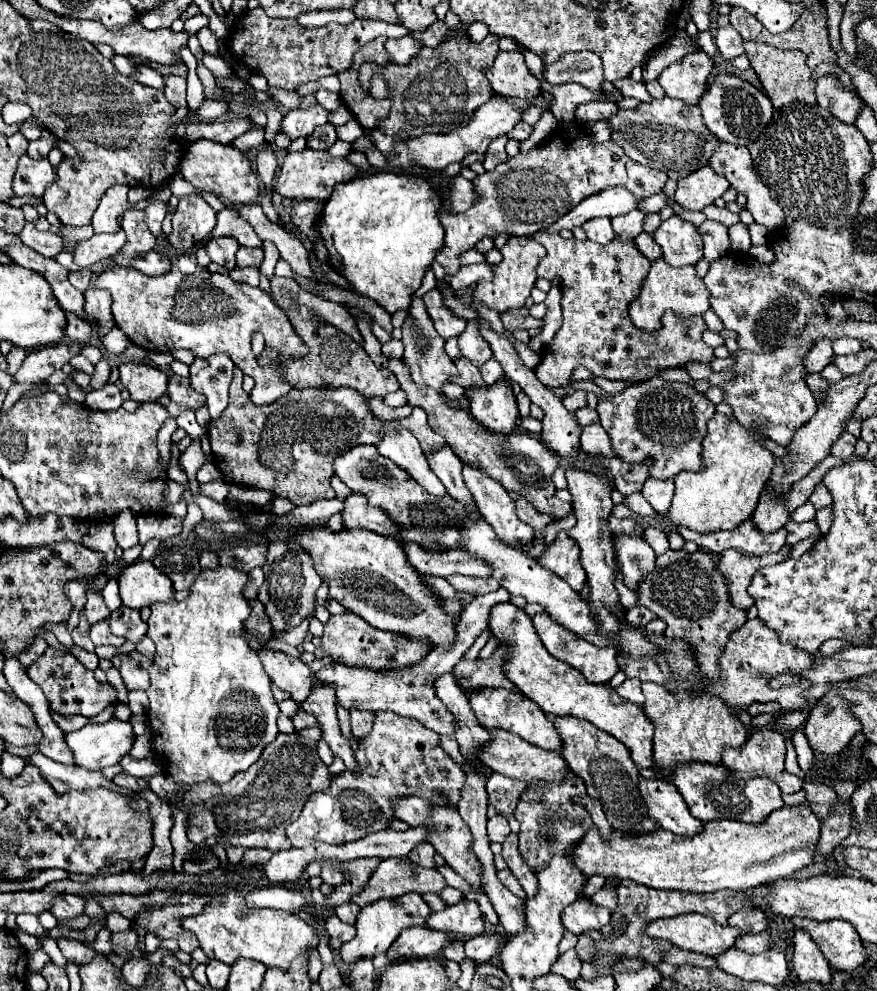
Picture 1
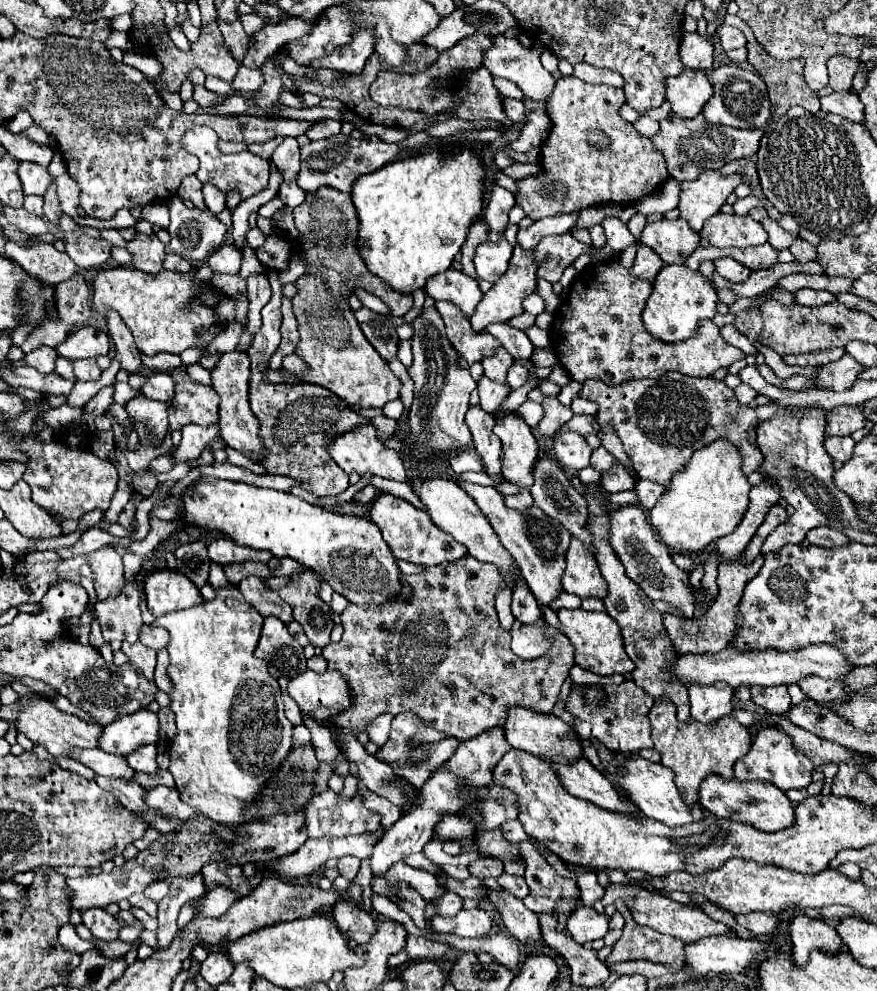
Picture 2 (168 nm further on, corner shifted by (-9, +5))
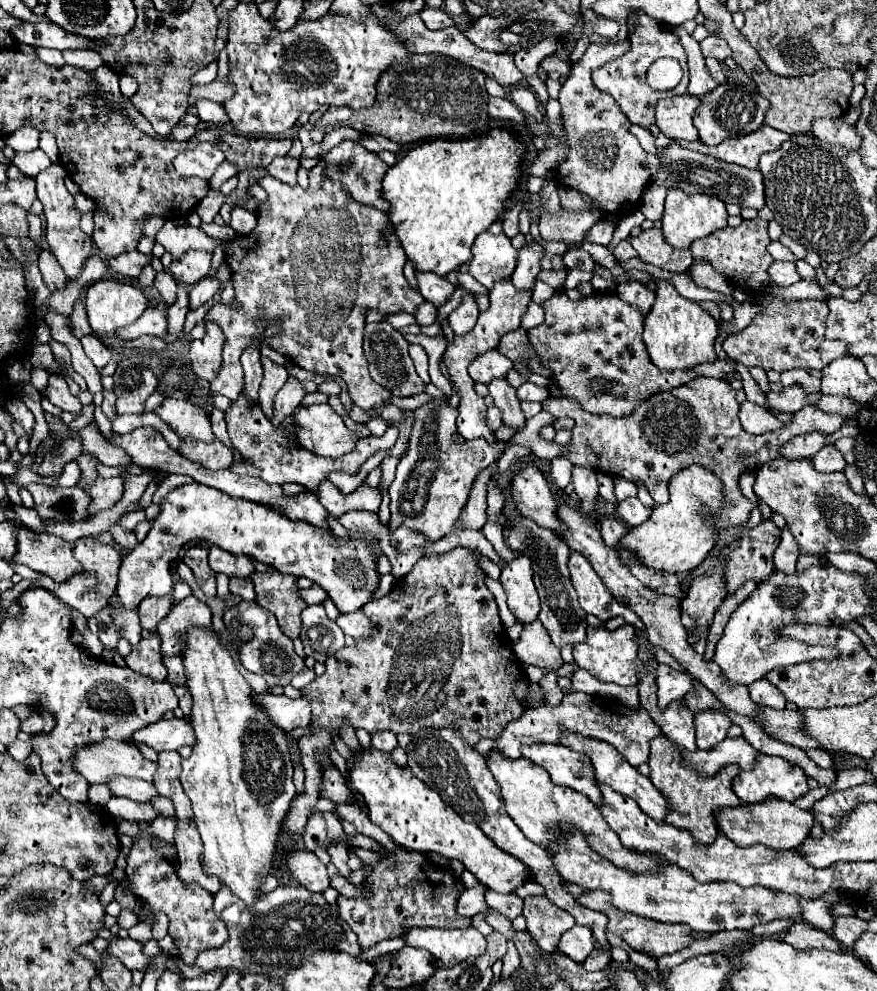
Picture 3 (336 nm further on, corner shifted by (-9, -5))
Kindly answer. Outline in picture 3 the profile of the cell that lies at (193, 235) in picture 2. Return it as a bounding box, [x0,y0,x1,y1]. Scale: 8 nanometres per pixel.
[171,251,211,285]

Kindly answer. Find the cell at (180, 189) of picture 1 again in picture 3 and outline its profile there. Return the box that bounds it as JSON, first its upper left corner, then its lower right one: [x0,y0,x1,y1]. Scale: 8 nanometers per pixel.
[231,207,257,235]

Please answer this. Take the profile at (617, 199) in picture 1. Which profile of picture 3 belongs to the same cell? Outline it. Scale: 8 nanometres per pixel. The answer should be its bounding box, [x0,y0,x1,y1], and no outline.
[511,243,545,291]

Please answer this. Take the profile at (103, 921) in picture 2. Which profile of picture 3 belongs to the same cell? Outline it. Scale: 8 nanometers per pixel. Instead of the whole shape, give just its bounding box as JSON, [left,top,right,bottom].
[109,937,151,973]

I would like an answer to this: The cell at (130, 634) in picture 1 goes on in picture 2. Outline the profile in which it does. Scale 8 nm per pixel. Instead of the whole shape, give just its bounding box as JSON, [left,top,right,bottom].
[139,625,169,649]

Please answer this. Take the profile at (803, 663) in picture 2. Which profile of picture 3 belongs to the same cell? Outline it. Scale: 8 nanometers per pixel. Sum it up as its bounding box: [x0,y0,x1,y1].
[657,665,693,709]

